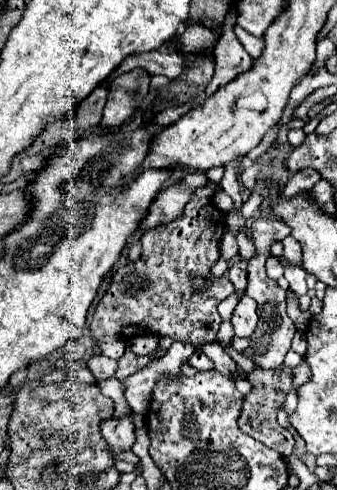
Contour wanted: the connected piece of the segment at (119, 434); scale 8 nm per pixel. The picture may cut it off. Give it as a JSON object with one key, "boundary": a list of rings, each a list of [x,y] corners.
{"boundary":[[[126,414],[124,418],[104,418],[100,424],[102,436],[106,438],[106,442],[110,442],[110,448],[114,450],[114,454],[120,454],[124,450],[130,450],[136,436],[134,436],[134,422],[132,422],[132,414]]]}

